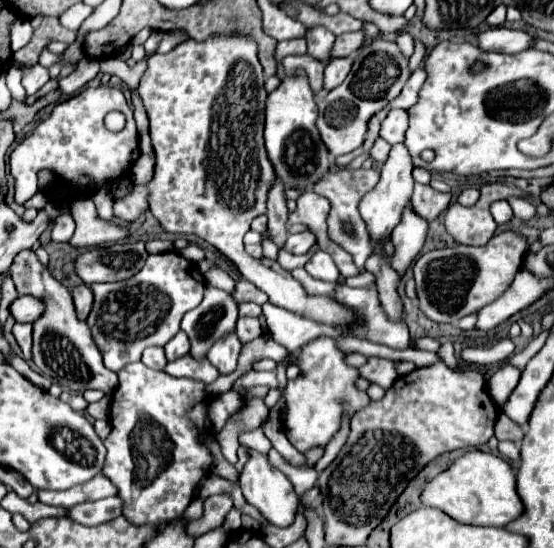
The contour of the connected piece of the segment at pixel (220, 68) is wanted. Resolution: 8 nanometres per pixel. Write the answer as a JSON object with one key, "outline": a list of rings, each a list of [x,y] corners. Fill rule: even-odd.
{"outline":[[[218,35],[208,37],[202,43],[188,39],[170,53],[152,55],[148,59],[148,69],[140,79],[138,93],[150,119],[150,137],[156,153],[154,179],[148,183],[150,211],[158,219],[162,229],[166,233],[196,235],[208,241],[240,269],[244,279],[252,281],[258,289],[262,289],[270,297],[270,303],[276,307],[334,327],[352,323],[354,315],[346,307],[342,307],[328,295],[310,297],[304,287],[290,275],[290,271],[278,265],[278,261],[266,257],[254,259],[244,251],[242,239],[250,231],[252,219],[266,213],[266,197],[276,181],[274,167],[268,163],[262,137],[264,103],[268,93],[264,89],[264,75],[262,65],[256,57],[254,39],[246,39],[244,35]]]}

